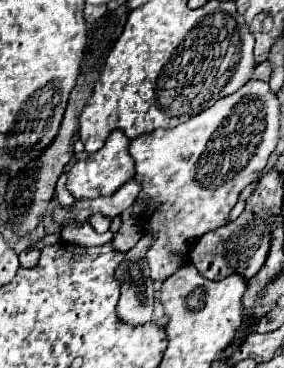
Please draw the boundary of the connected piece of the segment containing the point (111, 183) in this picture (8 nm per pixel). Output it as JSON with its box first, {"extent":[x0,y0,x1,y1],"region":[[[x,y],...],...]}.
{"extent":[66,130,134,200],"region":[[[114,130],[104,148],[90,154],[86,160],[78,160],[72,170],[68,172],[68,180],[66,180],[66,188],[68,192],[76,198],[76,200],[82,200],[82,198],[100,198],[100,196],[112,196],[122,184],[126,184],[128,180],[134,178],[134,160],[128,152],[128,144],[130,140],[126,138],[126,134],[122,130]]]}

